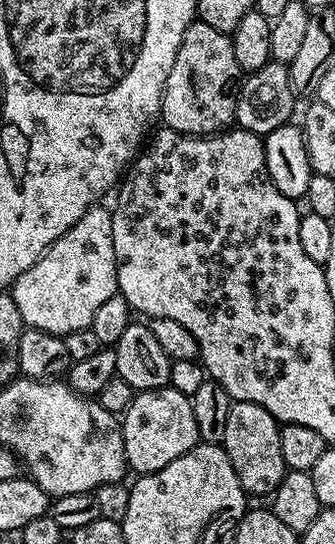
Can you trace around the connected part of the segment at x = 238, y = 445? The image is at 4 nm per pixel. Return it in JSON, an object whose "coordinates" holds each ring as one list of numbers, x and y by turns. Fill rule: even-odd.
{"coordinates":[[242,400,230,403,227,414,227,430,223,430,223,447,227,458,231,458,231,466,235,466,235,474,239,474,239,482,250,497,268,497,283,482,286,474,283,462,283,449,279,447,279,430,281,424,263,406,255,406,255,402]]}

